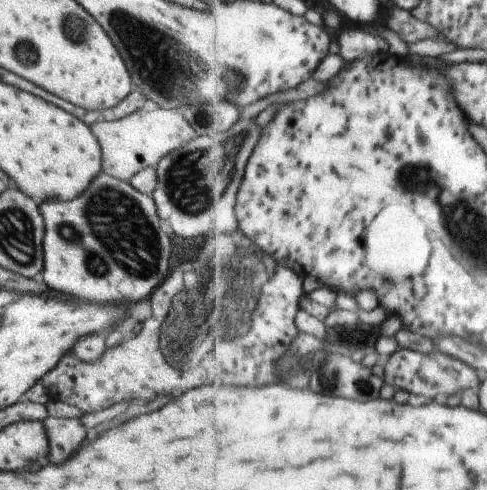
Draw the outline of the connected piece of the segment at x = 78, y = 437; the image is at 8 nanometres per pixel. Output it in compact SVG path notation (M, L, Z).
M46 417L44 430L50 444L50 462L62 462L70 458L72 450L86 438L86 428L80 418Z

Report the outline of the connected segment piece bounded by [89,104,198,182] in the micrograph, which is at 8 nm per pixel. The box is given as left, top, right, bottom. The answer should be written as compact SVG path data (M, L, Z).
M158 104L151 110L142 108L124 118L94 122L89 127L101 146L101 170L126 182L145 168L156 170L161 158L198 136L181 110L162 108Z

